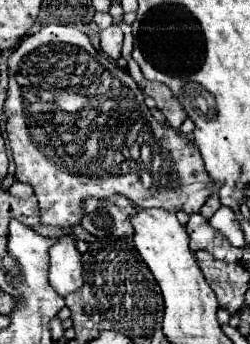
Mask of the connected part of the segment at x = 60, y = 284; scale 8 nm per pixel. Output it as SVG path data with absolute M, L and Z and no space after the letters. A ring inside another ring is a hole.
M66 235L50 247L50 285L58 295L74 293L82 287L82 263L74 237Z

